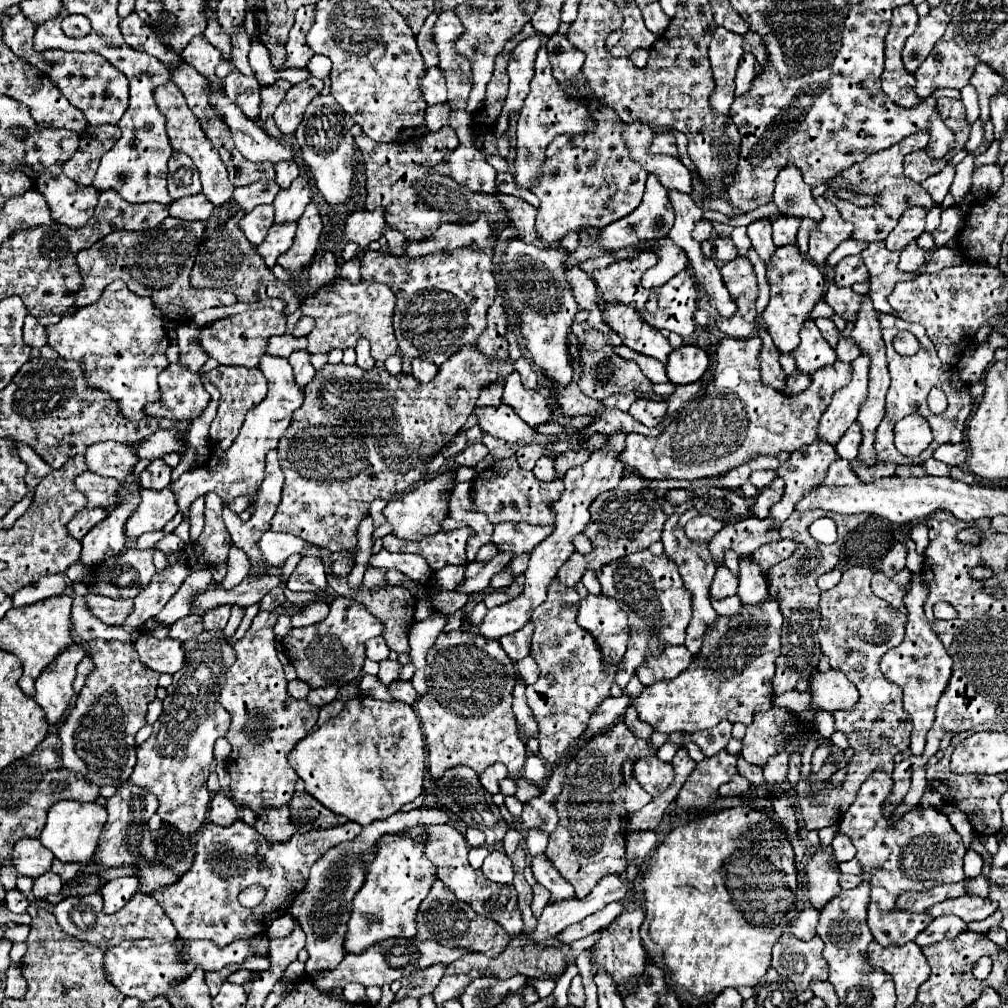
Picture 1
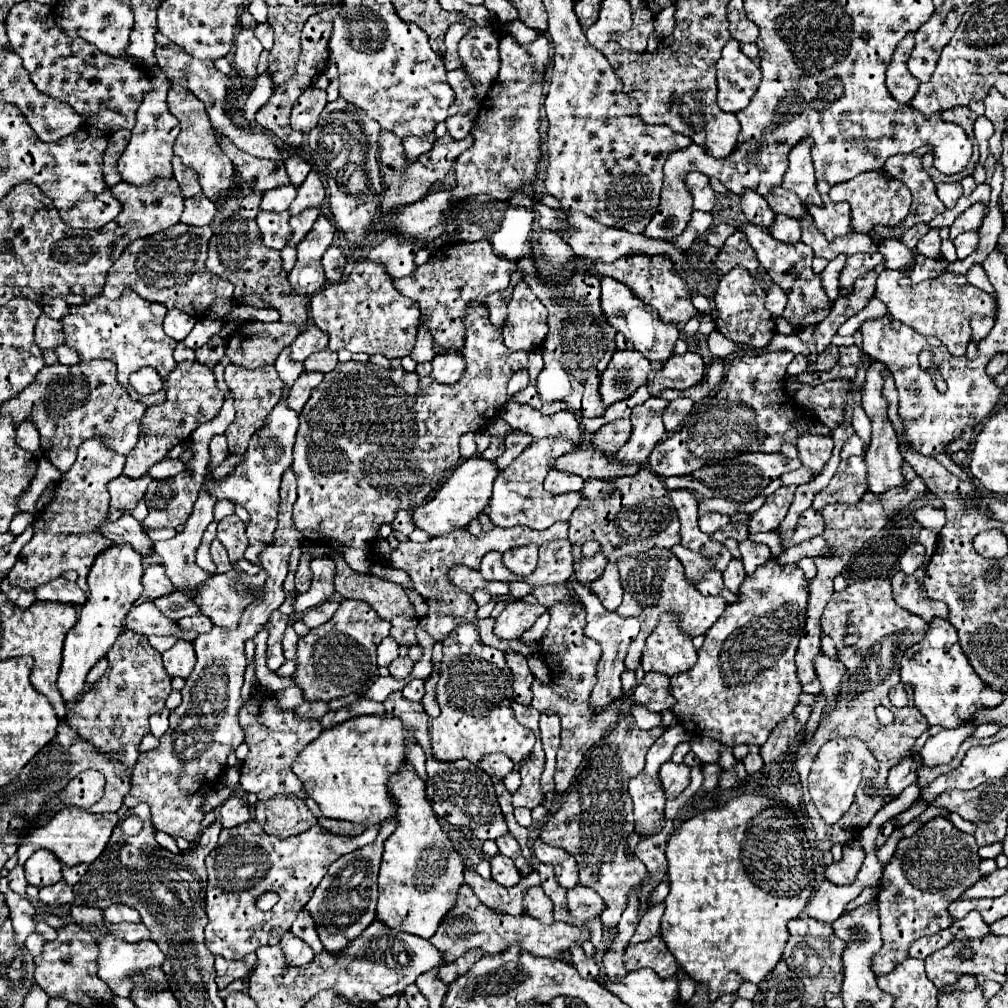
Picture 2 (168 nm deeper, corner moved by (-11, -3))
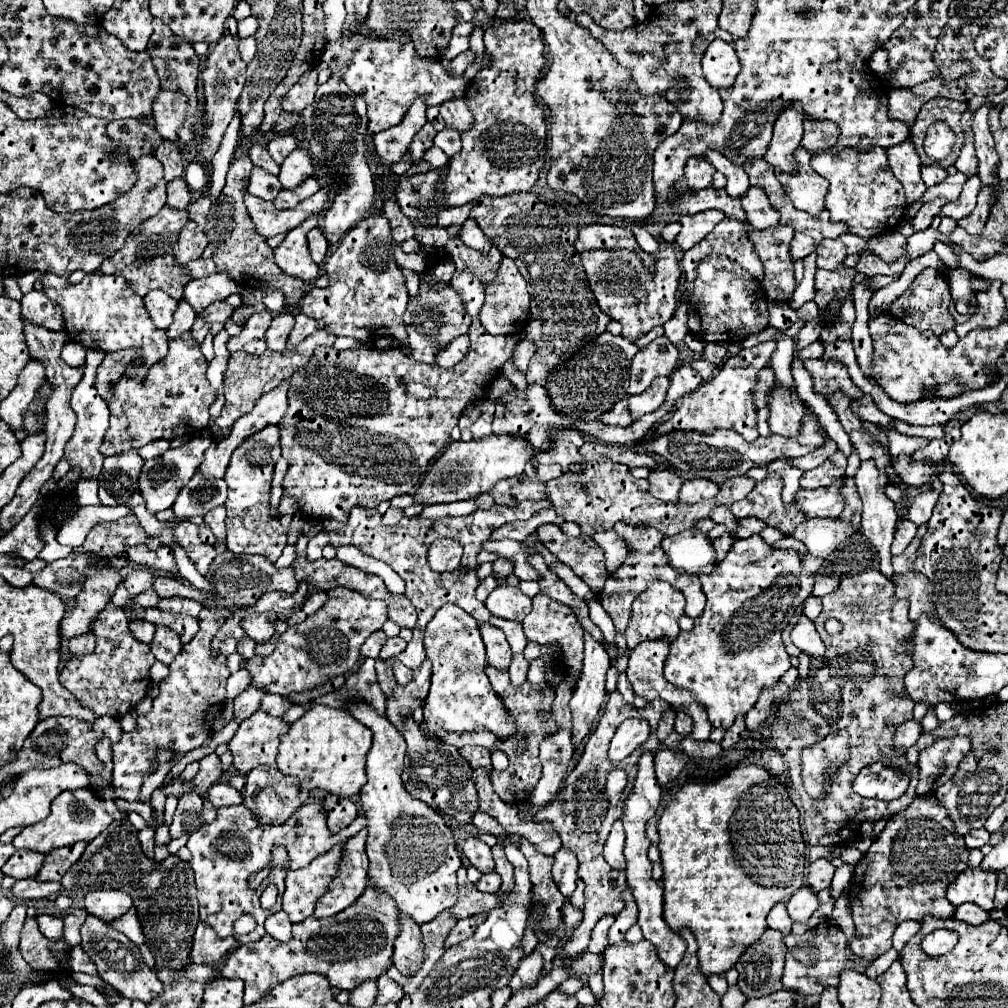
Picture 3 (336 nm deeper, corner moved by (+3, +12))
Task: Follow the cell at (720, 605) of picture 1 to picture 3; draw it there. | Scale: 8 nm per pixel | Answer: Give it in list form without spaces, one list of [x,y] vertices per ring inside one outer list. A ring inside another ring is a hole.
[[[691,529],[689,533],[679,533],[663,539],[663,549],[675,571],[681,573],[711,573],[715,563],[715,549],[711,539]],[[713,559],[711,565],[707,565]],[[707,565],[707,567],[705,567]],[[703,567],[703,569],[701,569]]]

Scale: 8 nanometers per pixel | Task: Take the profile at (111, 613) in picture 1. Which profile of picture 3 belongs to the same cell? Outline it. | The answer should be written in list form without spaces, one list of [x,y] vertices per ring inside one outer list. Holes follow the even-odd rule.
[[[147,607],[143,609],[143,619],[173,629],[183,643],[193,639],[197,633],[197,619],[183,613],[171,613],[171,611],[161,611],[157,607]]]

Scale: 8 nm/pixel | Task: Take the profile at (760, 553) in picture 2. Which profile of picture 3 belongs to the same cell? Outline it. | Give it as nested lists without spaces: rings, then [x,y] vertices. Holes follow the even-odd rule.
[[[717,507],[717,509],[713,509],[711,519],[713,519],[715,523],[725,525],[725,527],[727,527],[727,531],[729,531],[731,535],[733,535],[733,533],[737,531],[737,527],[739,527],[739,521],[733,517],[733,513],[729,511],[729,507]]]

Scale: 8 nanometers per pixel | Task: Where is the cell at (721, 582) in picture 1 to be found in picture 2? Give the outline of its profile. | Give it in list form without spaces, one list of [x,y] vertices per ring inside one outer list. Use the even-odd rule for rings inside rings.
[[[733,558],[727,566],[727,570],[723,572],[723,580],[725,580],[725,586],[733,592],[733,594],[739,594],[739,586],[745,578],[745,572],[743,572],[743,562]]]

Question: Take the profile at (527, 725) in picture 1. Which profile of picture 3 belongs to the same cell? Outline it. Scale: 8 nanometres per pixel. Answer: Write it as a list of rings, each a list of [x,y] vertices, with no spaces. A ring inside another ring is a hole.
[[[479,625],[481,629],[481,635],[483,635],[483,641],[485,641],[485,647],[487,647],[487,661],[491,667],[499,669],[499,671],[507,671],[509,665],[511,665],[511,649],[509,649],[509,643],[505,639],[505,633],[493,625]]]

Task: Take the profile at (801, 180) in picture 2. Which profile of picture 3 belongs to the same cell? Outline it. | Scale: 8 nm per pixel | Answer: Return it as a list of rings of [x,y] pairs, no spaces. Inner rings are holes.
[[[789,105],[775,121],[773,139],[765,153],[765,161],[783,173],[797,173],[795,151],[803,139],[803,109],[801,105]]]

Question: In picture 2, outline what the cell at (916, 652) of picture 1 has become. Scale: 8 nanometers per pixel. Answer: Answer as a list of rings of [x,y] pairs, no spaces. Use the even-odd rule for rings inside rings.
[[[933,618],[925,638],[905,650],[901,660],[901,682],[909,682],[913,686],[915,706],[927,718],[929,726],[939,724],[943,728],[959,728],[973,720],[977,710],[995,708],[1005,698],[1003,692],[997,692],[979,680],[977,672],[959,648],[957,630],[941,618]]]

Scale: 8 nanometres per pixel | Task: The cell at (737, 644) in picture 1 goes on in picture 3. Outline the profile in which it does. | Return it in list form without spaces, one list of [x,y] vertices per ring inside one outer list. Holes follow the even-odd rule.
[[[751,535],[747,539],[735,539],[727,557],[717,563],[709,575],[699,575],[707,595],[705,611],[695,619],[695,627],[691,631],[681,631],[677,641],[671,643],[663,675],[675,687],[687,689],[705,707],[713,727],[729,729],[739,715],[749,713],[763,687],[773,687],[779,677],[791,669],[791,659],[785,653],[781,631],[789,625],[789,617],[795,609],[811,595],[813,573],[821,567],[821,563],[823,559],[799,555],[791,549],[775,549],[759,535]]]

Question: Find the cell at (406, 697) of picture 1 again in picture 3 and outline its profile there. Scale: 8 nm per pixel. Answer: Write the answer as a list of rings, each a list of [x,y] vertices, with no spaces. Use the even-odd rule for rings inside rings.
[[[399,661],[393,665],[393,673],[395,673],[395,679],[397,679],[397,683],[399,683],[399,685],[409,683],[409,681],[411,681],[411,677],[413,677],[413,671],[411,671],[409,667],[405,667],[405,665],[401,665]]]

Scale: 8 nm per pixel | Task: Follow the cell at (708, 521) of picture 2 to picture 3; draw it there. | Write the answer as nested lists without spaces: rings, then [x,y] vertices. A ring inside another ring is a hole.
[[[691,479],[685,481],[681,487],[681,501],[687,505],[695,505],[703,499],[713,499],[719,493],[719,487],[705,479]]]

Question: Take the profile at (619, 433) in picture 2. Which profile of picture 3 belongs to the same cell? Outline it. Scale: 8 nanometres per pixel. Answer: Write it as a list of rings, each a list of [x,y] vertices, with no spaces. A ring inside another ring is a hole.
[[[625,397],[619,399],[619,401],[613,405],[613,409],[601,413],[599,421],[605,423],[605,425],[621,425],[621,427],[631,425],[633,419],[629,417],[629,411],[627,411],[627,399],[625,399]]]

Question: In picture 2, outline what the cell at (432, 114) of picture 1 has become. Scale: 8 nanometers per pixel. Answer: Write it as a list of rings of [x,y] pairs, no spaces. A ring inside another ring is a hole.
[[[475,112],[471,114],[455,114],[451,118],[447,118],[447,128],[449,128],[449,134],[455,138],[455,140],[463,140],[471,128],[473,128],[473,120],[475,120]]]

